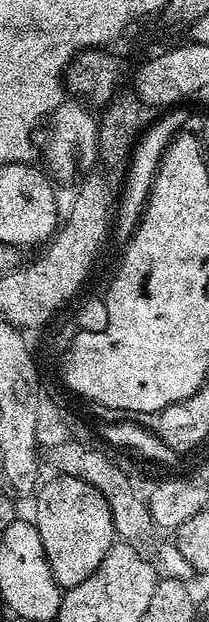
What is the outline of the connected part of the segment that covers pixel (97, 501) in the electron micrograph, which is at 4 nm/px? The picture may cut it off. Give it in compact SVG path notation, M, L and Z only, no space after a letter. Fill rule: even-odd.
M66 475L50 479L52 481L44 480L34 494L33 524L41 535L41 547L45 547L45 559L49 559L53 579L60 590L66 591L85 583L85 579L97 571L101 559L105 559L111 546L116 544L117 534L109 503L105 503L105 495L101 495L97 487Z

